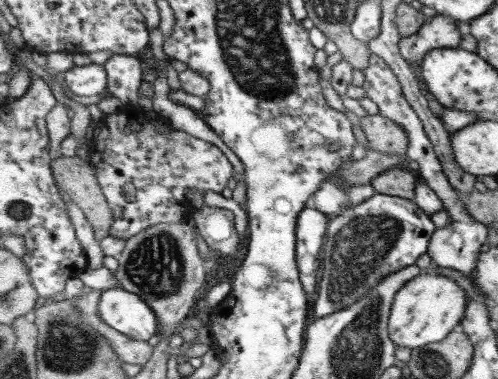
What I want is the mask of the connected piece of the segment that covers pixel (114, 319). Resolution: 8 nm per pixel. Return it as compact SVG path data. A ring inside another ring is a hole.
M121 286L102 292L99 314L113 329L135 340L149 341L159 332L159 318L151 304Z

